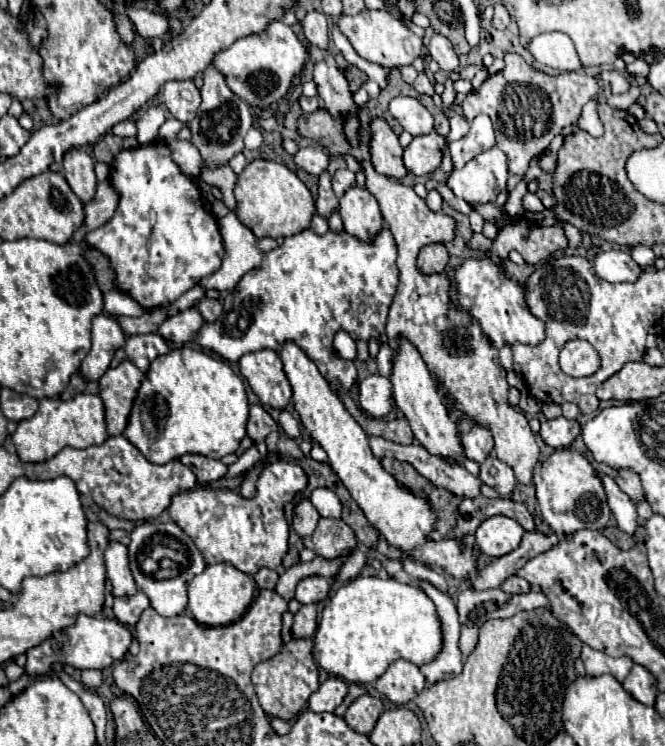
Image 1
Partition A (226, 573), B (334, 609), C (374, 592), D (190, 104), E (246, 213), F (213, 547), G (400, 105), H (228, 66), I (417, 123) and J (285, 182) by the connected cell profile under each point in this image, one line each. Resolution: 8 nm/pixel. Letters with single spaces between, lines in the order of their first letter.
A
B C
D
E J
F
G I
H

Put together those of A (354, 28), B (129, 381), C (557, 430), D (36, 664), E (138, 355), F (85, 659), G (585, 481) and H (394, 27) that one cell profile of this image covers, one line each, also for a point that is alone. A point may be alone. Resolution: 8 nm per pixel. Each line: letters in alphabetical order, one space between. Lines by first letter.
A H
B
C
D F
E
G

